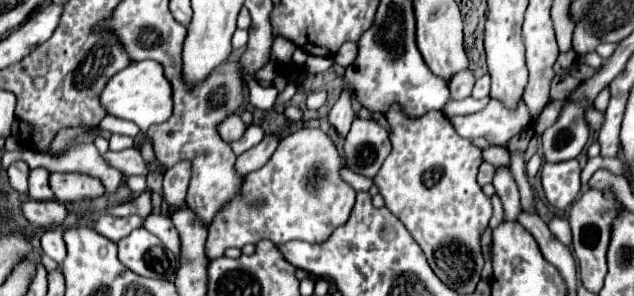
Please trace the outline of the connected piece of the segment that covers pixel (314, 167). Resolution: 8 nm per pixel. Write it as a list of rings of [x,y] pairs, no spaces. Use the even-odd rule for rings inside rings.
[[[303,127],[287,135],[265,167],[245,175],[243,199],[225,205],[215,217],[215,223],[209,225],[205,247],[209,259],[223,257],[229,247],[241,249],[247,243],[257,245],[263,239],[269,239],[275,245],[291,239],[323,243],[333,229],[349,219],[355,205],[355,189],[339,175],[343,167],[343,157],[325,131]],[[255,199],[265,199],[265,207],[251,207]]]

